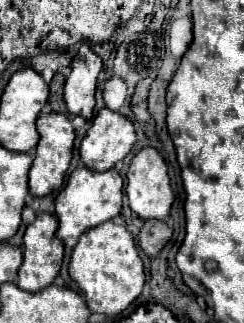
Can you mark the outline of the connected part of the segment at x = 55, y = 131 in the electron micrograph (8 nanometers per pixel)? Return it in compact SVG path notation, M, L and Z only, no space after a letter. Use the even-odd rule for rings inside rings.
M40 114L36 120L36 130L38 130L38 144L36 144L36 158L28 174L28 186L32 196L46 196L52 192L58 192L64 184L70 160L72 160L72 146L74 146L74 128L70 120L64 114Z

